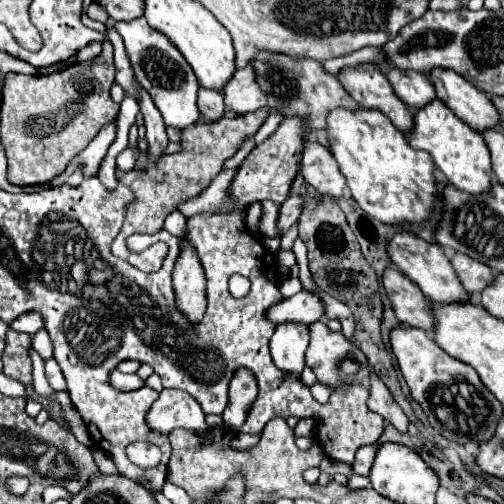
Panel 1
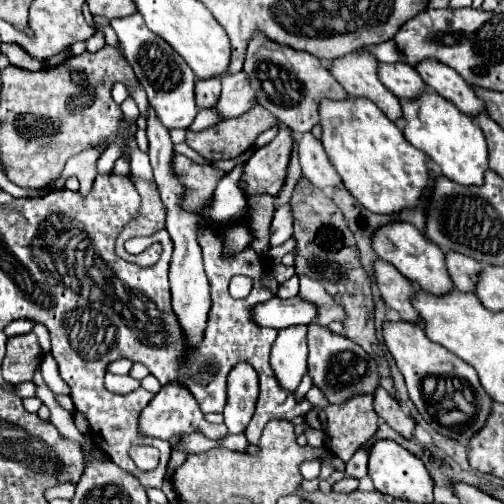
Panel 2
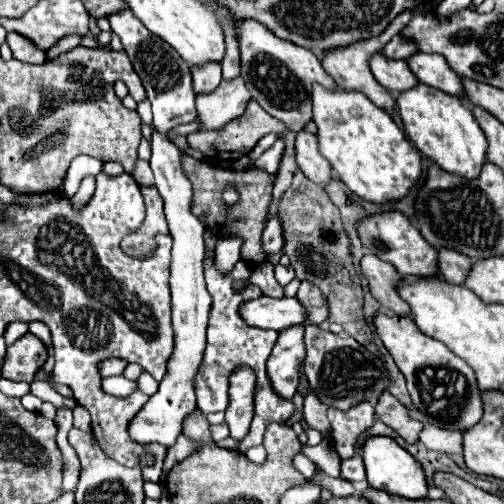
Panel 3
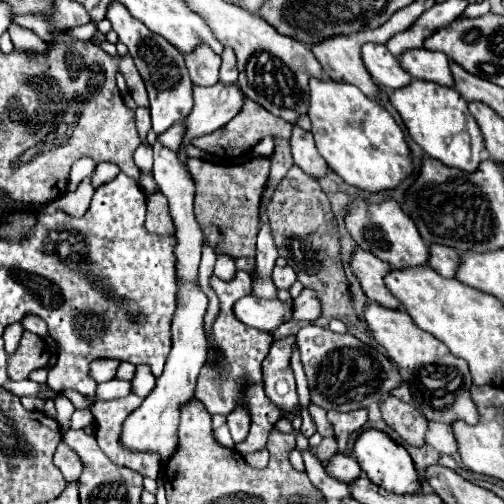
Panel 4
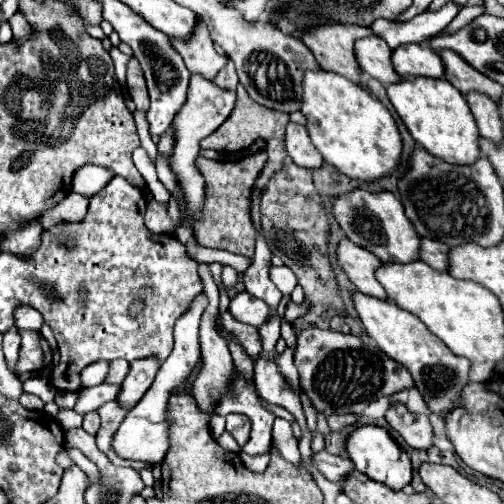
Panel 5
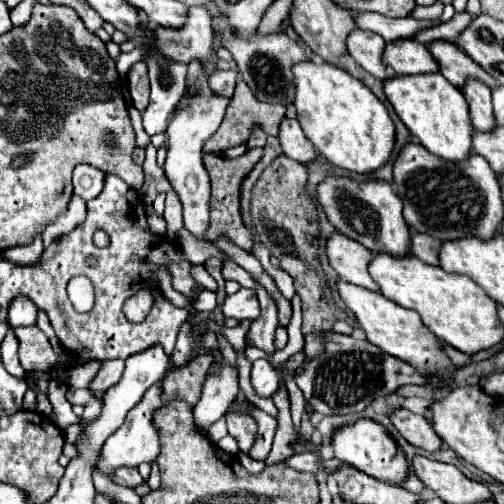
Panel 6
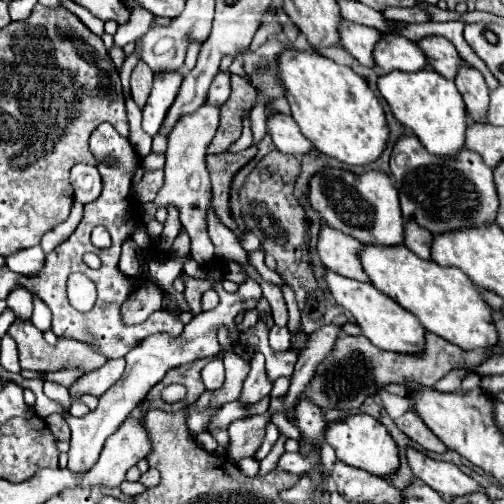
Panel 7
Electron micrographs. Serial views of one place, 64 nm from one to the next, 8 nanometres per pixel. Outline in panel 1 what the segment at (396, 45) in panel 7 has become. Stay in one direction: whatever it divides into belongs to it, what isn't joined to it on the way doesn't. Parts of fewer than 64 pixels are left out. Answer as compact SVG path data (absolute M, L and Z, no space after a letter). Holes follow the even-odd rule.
M434 68L428 78L432 80L436 88L436 96L456 112L466 124L470 124L474 130L482 132L484 128L498 126L498 112L494 104L488 100L488 96L474 88L468 80L464 80L460 74L452 70L438 70Z

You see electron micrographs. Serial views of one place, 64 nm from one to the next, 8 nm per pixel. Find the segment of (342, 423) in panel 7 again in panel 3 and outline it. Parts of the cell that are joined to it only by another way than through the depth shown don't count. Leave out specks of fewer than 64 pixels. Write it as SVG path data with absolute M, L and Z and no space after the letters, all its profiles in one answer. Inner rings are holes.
M370 436L362 444L360 452L362 452L364 466L366 466L368 482L374 488L384 490L388 494L404 496L404 498L426 498L428 486L426 486L426 478L424 478L424 472L422 472L420 464L400 444L396 444L392 438L388 438L388 436Z

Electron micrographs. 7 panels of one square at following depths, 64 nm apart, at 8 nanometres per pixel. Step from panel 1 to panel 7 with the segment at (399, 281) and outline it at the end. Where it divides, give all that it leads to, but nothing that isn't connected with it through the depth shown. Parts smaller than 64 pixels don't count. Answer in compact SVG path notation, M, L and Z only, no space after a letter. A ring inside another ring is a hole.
M322 224L316 250L326 268L354 280L368 280L356 256L358 248L360 248L360 242L356 238L346 236L340 230L330 228L328 224Z

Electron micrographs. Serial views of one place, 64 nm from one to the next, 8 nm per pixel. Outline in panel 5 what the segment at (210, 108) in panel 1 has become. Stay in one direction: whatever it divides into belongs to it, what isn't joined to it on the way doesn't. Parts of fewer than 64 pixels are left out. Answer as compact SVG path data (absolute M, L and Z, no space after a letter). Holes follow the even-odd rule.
M198 18L196 32L192 32L192 40L172 40L174 50L184 58L184 64L190 72L200 72L204 78L212 80L224 64L228 64L226 56L220 56L214 50L214 42L208 36L208 28L202 18Z

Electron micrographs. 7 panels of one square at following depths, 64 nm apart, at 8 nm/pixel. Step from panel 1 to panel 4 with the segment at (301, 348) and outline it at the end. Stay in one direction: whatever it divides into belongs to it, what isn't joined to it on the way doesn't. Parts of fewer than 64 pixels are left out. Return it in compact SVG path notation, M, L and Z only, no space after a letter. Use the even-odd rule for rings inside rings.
M294 336L284 340L276 340L262 362L262 380L264 392L272 400L272 404L280 406L286 412L298 412L298 394L296 382L290 368L290 354L292 354Z

